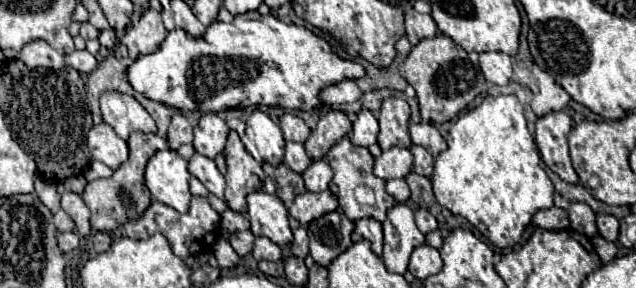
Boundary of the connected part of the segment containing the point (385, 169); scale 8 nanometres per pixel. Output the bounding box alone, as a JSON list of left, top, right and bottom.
[374,148,412,180]

